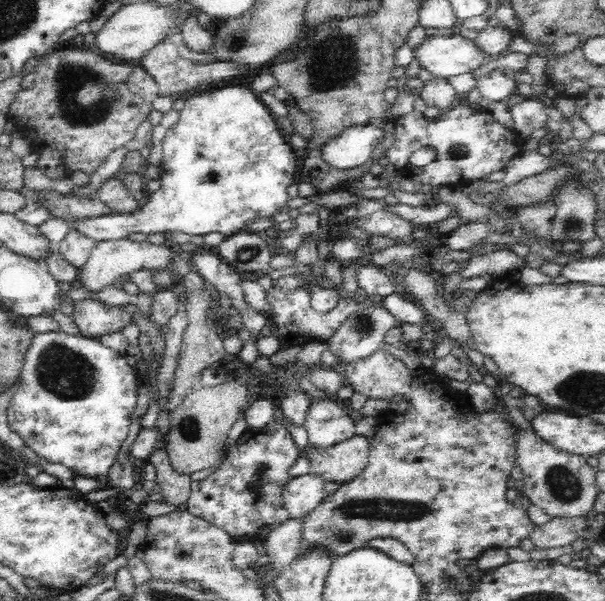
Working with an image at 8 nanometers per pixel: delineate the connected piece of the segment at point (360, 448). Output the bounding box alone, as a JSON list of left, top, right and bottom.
[303,436,371,484]

